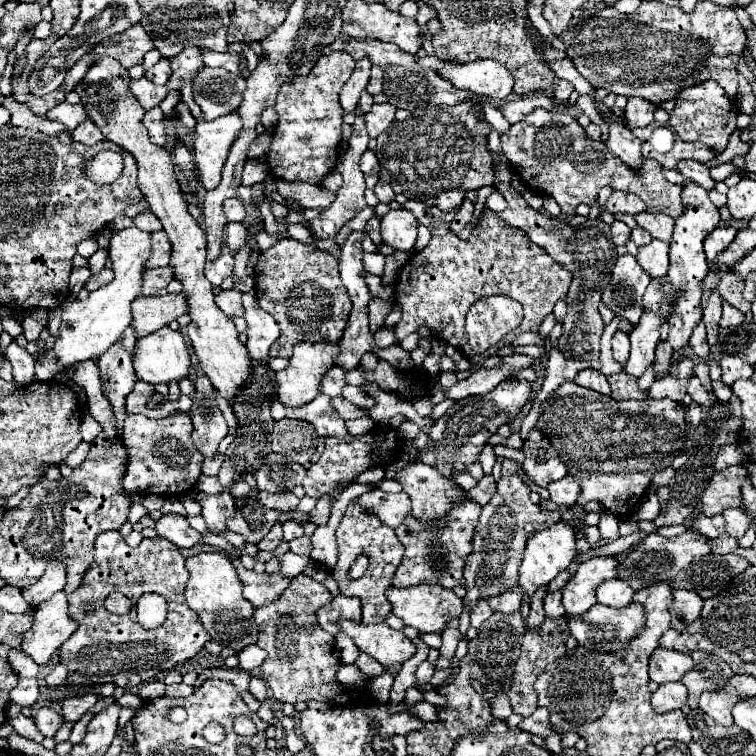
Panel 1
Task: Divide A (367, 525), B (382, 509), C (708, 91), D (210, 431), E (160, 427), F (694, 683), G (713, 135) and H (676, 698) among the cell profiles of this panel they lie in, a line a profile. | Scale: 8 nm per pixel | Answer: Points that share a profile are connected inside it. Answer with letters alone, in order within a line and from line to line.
A
B
C G
D
E
F
H

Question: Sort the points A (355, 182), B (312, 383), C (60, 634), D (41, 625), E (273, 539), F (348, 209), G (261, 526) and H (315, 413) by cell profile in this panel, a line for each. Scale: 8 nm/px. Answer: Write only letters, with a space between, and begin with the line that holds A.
A F
B
C D
E
G
H

